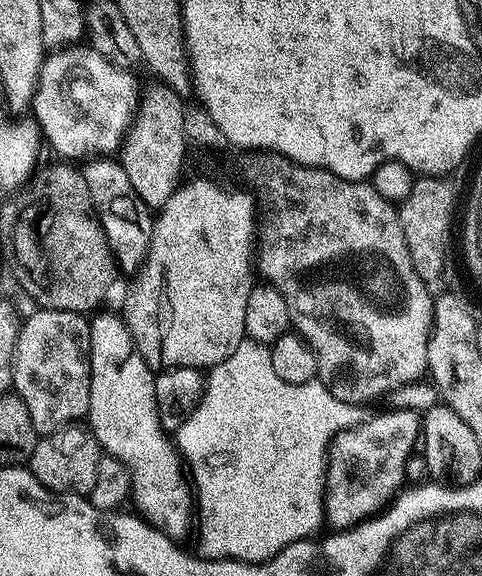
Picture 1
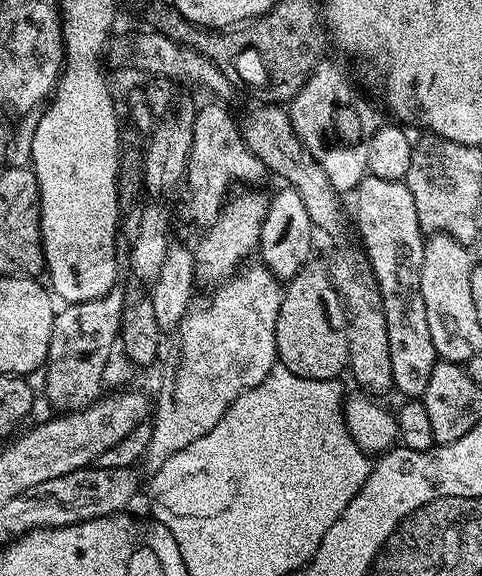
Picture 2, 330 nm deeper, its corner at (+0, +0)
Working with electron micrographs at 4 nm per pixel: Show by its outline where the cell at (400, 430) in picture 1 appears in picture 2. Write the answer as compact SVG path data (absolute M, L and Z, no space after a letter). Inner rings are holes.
M365 175L354 199L356 199L356 224L360 230L364 248L368 251L366 259L372 265L372 272L376 275L376 281L380 283L380 297L384 299L392 383L395 391L401 392L401 397L423 397L426 382L430 382L430 374L438 363L438 357L426 326L426 302L422 302L420 293L426 233L420 229L418 210L414 210L414 194L410 194L407 183Z

